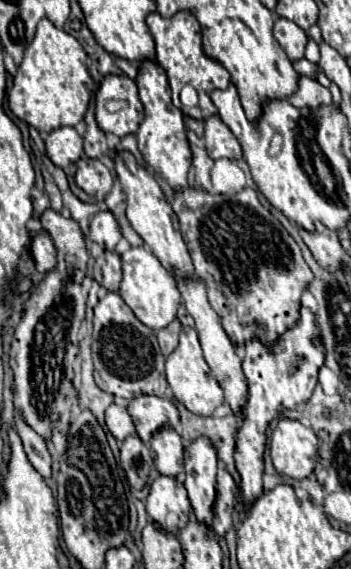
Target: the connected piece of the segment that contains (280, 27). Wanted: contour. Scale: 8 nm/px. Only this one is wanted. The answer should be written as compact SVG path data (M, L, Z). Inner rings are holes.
M277 18L273 34L291 60L303 58L305 44L307 44L307 32L305 30L301 30L295 22L289 22L285 18Z

